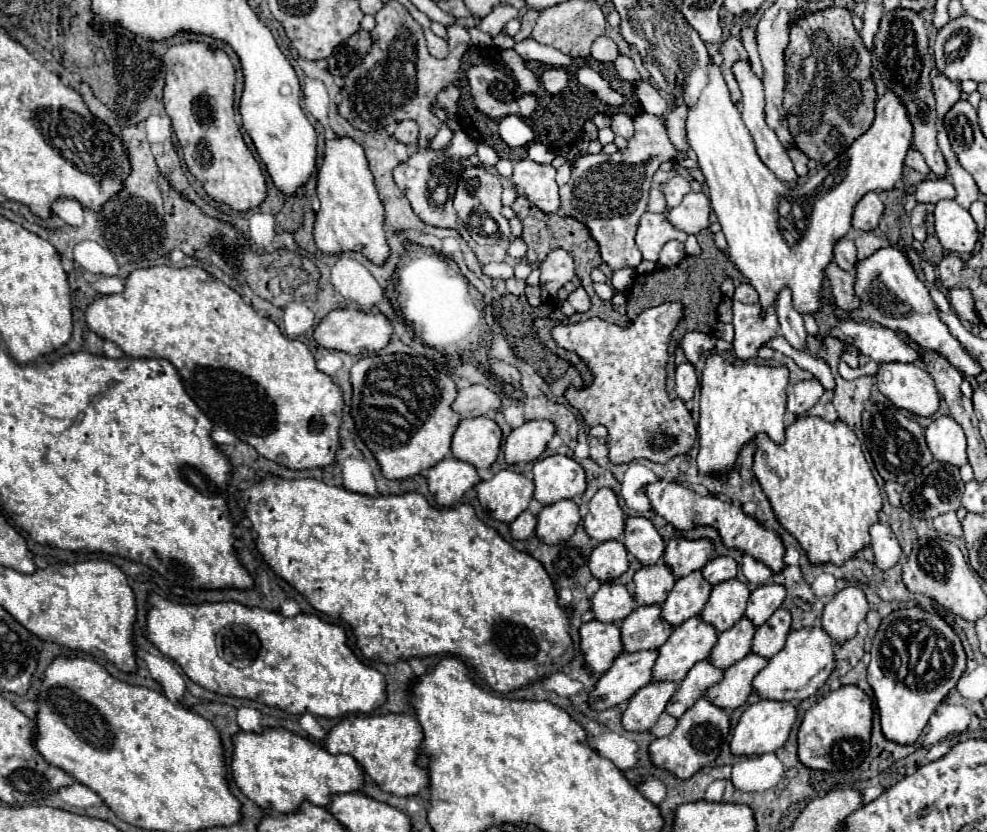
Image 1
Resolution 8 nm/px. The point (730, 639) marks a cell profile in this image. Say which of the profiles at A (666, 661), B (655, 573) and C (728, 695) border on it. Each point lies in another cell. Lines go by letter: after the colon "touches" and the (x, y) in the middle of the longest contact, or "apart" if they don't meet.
A: touches (713, 647)
B: apart
C: touches (737, 660)

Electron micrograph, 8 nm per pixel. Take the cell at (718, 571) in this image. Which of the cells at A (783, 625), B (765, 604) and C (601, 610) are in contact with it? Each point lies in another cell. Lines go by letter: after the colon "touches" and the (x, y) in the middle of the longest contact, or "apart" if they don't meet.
A: apart
B: apart
C: apart

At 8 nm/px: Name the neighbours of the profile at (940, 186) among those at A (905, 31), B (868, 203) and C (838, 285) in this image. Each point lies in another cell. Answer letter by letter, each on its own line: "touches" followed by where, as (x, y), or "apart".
A: touches (939, 177)
B: apart
C: apart

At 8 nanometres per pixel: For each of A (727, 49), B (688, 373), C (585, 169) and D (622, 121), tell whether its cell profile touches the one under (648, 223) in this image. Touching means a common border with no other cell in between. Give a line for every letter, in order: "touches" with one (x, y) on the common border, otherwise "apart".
A: apart
B: apart
C: touches (635, 236)
D: apart

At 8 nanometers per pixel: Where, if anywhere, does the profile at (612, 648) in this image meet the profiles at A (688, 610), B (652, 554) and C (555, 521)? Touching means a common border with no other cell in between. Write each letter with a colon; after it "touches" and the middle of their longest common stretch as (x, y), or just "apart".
A: apart
B: apart
C: apart

